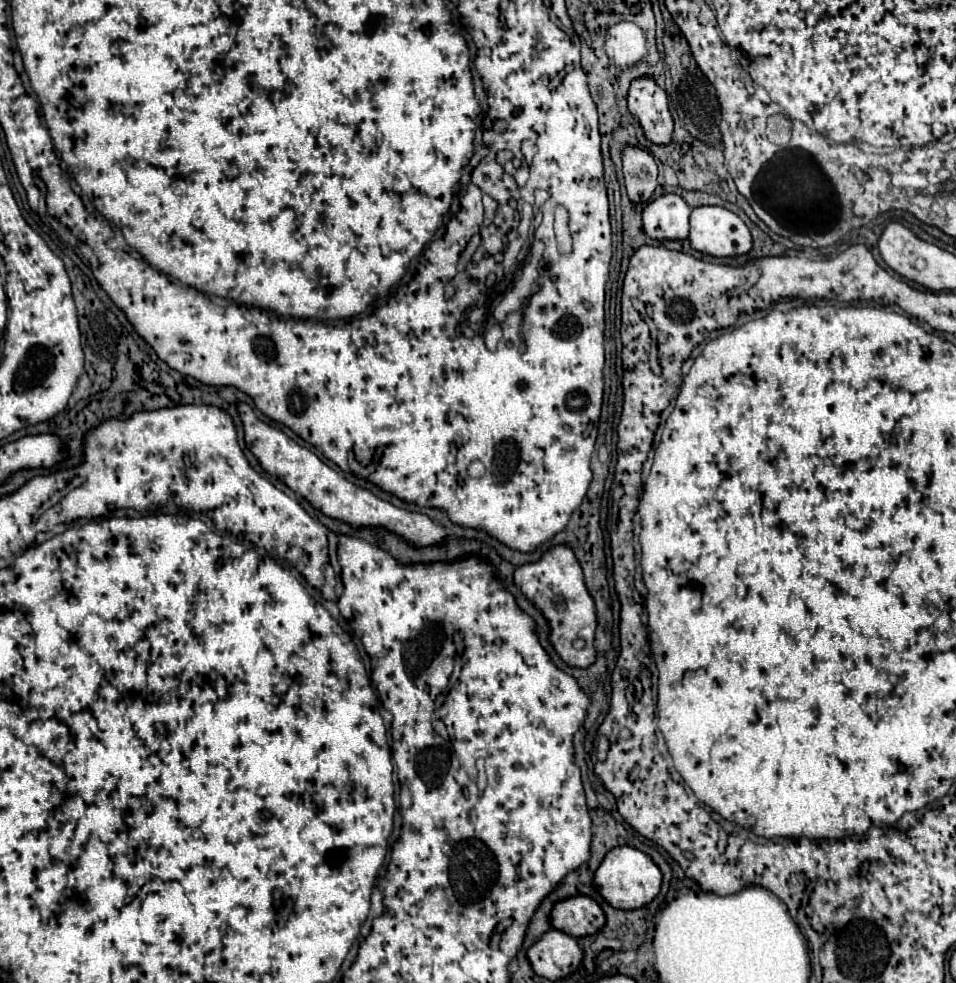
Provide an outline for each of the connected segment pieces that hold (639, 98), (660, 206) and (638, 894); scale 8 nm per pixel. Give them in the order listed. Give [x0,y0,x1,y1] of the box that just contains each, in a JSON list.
[[627,77,673,145],[643,195,691,241],[593,845,663,909]]

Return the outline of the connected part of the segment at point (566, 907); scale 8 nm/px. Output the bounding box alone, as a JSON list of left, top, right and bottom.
[551,897,605,939]

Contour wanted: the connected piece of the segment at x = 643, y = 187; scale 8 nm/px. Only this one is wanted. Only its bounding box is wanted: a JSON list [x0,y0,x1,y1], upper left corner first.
[623,147,657,203]

